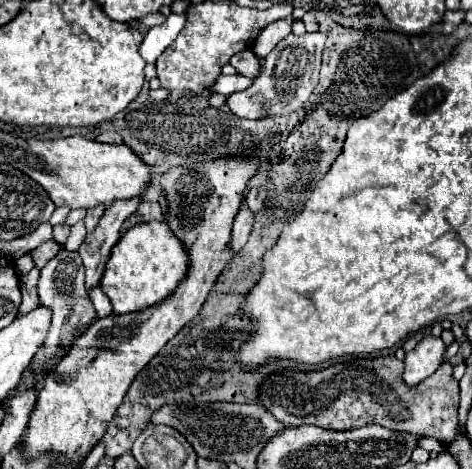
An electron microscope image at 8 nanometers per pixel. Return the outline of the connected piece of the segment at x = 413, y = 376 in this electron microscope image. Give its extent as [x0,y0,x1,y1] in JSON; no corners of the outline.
[404,335,446,385]

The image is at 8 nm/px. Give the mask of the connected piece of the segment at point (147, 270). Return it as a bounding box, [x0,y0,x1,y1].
[100,221,190,315]

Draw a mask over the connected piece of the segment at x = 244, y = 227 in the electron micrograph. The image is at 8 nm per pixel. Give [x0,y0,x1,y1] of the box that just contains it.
[228,209,254,253]

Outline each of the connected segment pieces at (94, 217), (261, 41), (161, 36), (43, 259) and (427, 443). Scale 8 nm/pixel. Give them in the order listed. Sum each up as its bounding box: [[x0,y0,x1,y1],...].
[[84,207,104,233],[252,17,294,59],[140,13,184,63],[30,241,62,269],[418,437,446,453]]

